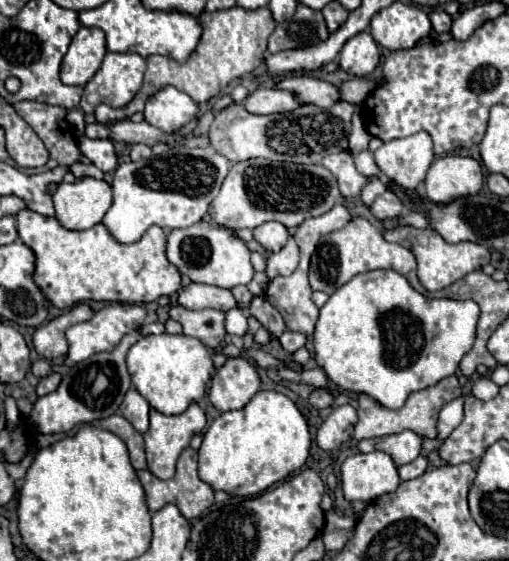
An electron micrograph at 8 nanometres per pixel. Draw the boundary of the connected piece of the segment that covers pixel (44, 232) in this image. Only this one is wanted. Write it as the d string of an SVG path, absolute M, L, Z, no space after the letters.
M28 208L16 214L18 236L26 246L30 246L36 254L36 272L34 280L48 296L48 300L56 308L70 308L84 300L98 300L98 302L126 302L126 304L142 304L154 302L160 296L170 296L182 288L180 272L166 260L166 234L160 226L150 226L146 234L132 244L120 244L104 224L96 224L88 230L68 230L64 228L58 218L48 218L36 214Z

